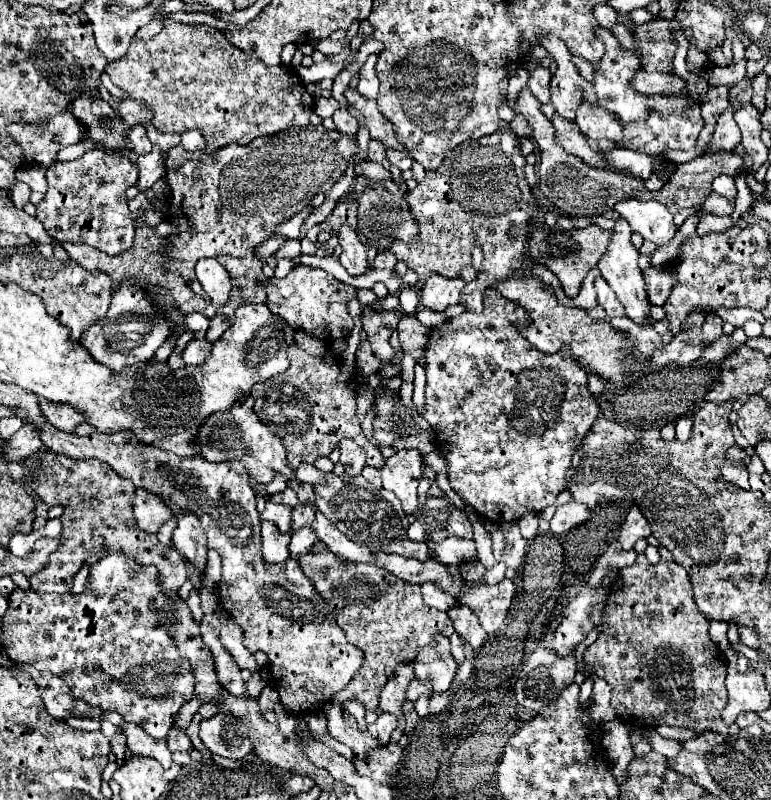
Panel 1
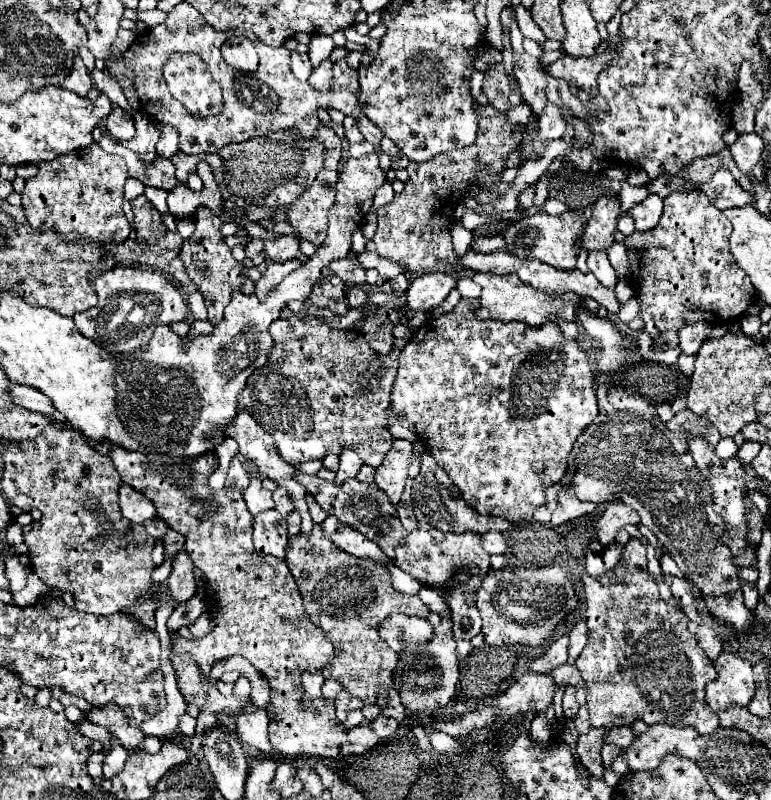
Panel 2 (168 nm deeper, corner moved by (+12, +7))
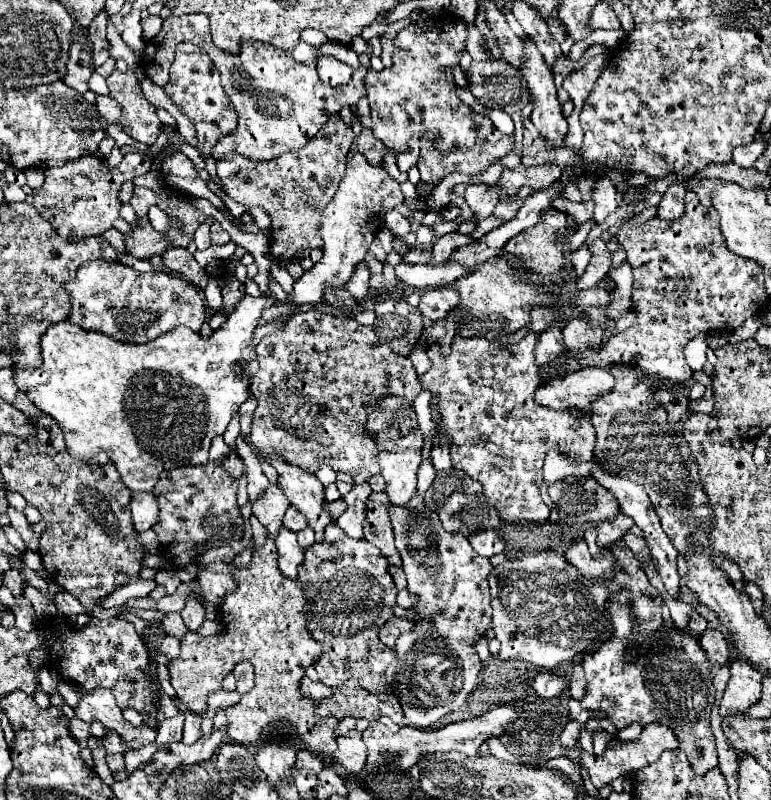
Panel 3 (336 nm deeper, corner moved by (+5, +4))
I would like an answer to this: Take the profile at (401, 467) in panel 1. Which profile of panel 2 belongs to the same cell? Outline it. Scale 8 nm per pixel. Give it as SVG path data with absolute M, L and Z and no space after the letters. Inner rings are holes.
M394 439L392 449L386 453L382 465L376 469L374 483L390 497L396 505L404 491L408 467L412 461L412 443L406 439Z

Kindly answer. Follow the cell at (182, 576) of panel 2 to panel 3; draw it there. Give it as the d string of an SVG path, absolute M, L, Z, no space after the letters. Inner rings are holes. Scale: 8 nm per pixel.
M189 596L187 606L185 606L185 610L181 612L181 616L183 616L185 626L187 626L189 630L197 632L197 630L201 628L203 620L205 620L205 608L203 608L201 600L199 600L197 596Z

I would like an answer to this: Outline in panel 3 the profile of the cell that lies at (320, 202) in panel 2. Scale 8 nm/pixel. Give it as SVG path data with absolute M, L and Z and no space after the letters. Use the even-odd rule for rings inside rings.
M333 114L325 126L326 118L321 118L319 136L315 136L305 148L287 152L271 162L253 162L239 154L231 154L217 162L217 176L223 190L245 206L261 206L271 216L269 228L269 254L275 260L303 260L309 258L311 250L323 249L324 242L319 236L319 218L327 202L333 200L341 178L345 176L347 152L353 142L353 130Z

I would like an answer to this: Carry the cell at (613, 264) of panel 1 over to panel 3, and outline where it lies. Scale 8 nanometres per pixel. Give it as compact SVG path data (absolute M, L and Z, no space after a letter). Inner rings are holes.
M597 178L593 184L593 204L595 204L595 220L601 222L607 218L607 214L617 210L615 202L615 186L607 178Z

